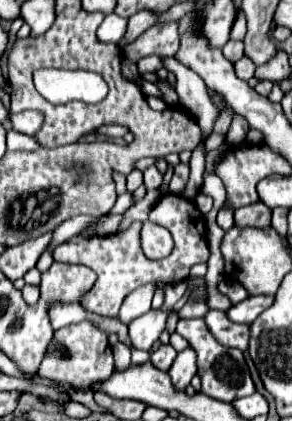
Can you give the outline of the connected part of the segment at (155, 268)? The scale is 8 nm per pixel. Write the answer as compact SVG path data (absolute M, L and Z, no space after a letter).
M165 194L151 208L149 220L165 226L175 240L175 248L173 248L171 256L167 256L163 260L149 260L143 254L141 240L139 240L141 222L133 222L125 232L111 234L105 238L73 236L69 242L65 242L53 250L53 258L57 262L85 264L91 270L95 270L97 282L95 282L93 290L89 294L85 294L85 300L81 300L81 306L85 306L91 312L115 318L123 298L135 288L139 288L141 284L149 284L149 282L177 284L177 282L183 282L190 275L190 268L193 264L209 260L209 248L207 248L207 240L205 240L205 218L195 208L195 204L191 200L181 198L179 194Z

